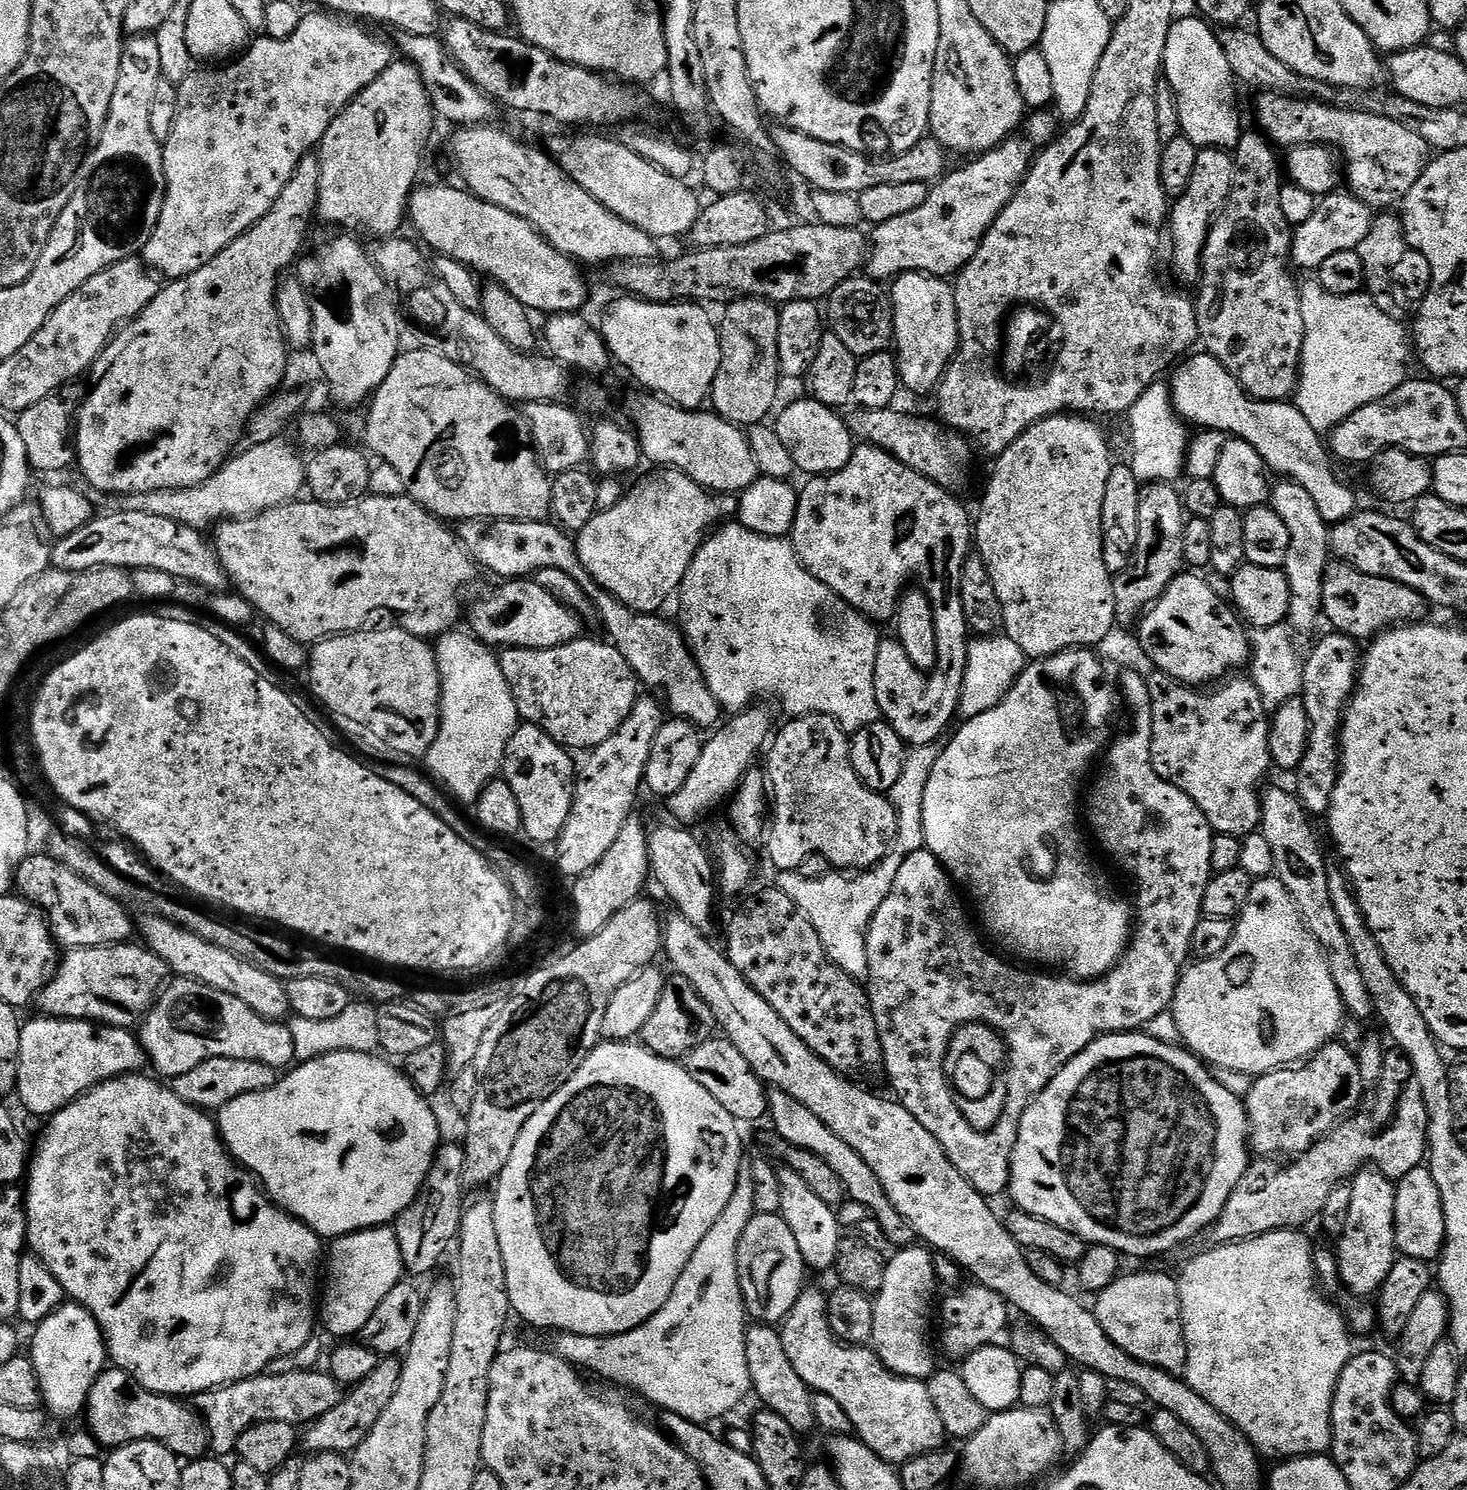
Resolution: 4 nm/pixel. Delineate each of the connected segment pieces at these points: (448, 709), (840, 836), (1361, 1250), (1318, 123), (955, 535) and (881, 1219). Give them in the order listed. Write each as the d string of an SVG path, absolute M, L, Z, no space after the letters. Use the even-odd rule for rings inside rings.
M453 630L451 632L445 632L444 635L439 637L434 644L436 649L436 661L438 662L438 670L440 671L440 729L434 738L434 742L430 746L430 750L426 757L426 763L428 763L429 770L437 776L435 779L443 785L446 789L447 795L451 797L453 801L459 802L458 800L461 800L462 803L472 806L480 799L480 795L484 793L485 786L492 783L493 780L497 779L497 777L501 775L508 740L516 733L517 727L521 723L521 718L520 711L516 709L516 703L512 697L510 686L502 674L502 666L500 665L497 653L493 651L489 645L483 644L482 641L476 639L475 636L469 634L467 631L464 631L465 633L460 631L461 630Z
M798 716L787 723L771 737L766 752L770 819L762 845L769 862L776 870L784 870L789 867L788 856L822 854L836 870L873 868L896 842L896 807L885 793L870 790L858 778L848 757L849 733L837 720Z
M1369 1166L1357 1171L1350 1181L1350 1215L1346 1230L1335 1245L1336 1265L1340 1283L1349 1288L1356 1298L1372 1298L1386 1282L1386 1274L1398 1258L1395 1232L1396 1184ZM1369 1296L1369 1297L1368 1297Z
M1264 90L1257 96L1260 96L1256 100L1256 120L1260 123L1258 128L1273 145L1287 150L1297 144L1322 144L1335 150L1342 157L1342 172L1346 177L1346 184L1348 180L1347 191L1373 210L1388 210L1391 209L1388 208L1391 204L1399 205L1410 186L1418 182L1429 162L1430 149L1426 142L1422 142L1422 137L1414 134L1414 130L1406 130L1406 126L1398 122L1390 122L1390 118L1362 112L1356 106L1335 108L1335 103L1301 98L1299 95L1285 96L1279 92Z
M866 443L853 447L850 462L846 462L846 466L842 466L842 470L831 472L828 476L811 477L807 482L808 484L804 488L801 487L798 494L799 506L790 533L792 548L798 554L799 561L802 562L803 568L807 572L814 574L814 578L818 578L818 582L825 584L833 594L840 597L843 603L847 604L849 608L855 608L861 616L866 616L873 622L891 621L895 617L896 605L900 597L909 587L908 580L914 579L915 576L917 582L920 583L917 585L933 602L940 602L940 600L947 598L948 584L956 586L961 583L964 562L969 559L970 549L974 544L974 520L970 512L968 516L967 510L952 497L955 495L949 489L943 488L941 484L936 484L922 474L918 474L918 470L910 470L910 466L898 462L898 458L894 458L886 450L875 448L873 444Z
M774 1088L769 1091L768 1110L768 1118L769 1121L772 1120L773 1131L777 1132L784 1141L790 1142L791 1145L810 1150L826 1161L830 1170L833 1170L834 1174L837 1174L838 1178L842 1180L845 1195L851 1201L862 1203L866 1207L871 1217L882 1227L885 1241L889 1245L894 1244L893 1247L901 1248L913 1243L916 1236L915 1232L906 1220L898 1214L893 1203L890 1202L885 1188L878 1182L877 1175L866 1162L862 1161L856 1150L851 1149L846 1142L838 1138L820 1118L811 1113L808 1107L782 1090Z

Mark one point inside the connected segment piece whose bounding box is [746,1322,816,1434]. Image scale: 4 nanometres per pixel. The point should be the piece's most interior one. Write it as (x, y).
(774, 1381)

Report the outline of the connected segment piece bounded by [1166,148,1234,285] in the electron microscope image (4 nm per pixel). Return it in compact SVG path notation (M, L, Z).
M1201 148L1197 151L1194 174L1190 178L1186 190L1175 197L1166 225L1166 232L1170 237L1170 248L1172 244L1172 268L1176 271L1177 278L1184 284L1195 285L1199 281L1200 255L1204 253L1210 226L1216 221L1216 215L1220 213L1226 198L1230 194L1230 182L1233 178L1234 162L1232 161L1231 151L1222 148Z

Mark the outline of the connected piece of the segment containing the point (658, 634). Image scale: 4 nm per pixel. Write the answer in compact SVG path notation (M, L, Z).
M466 520L459 528L460 544L468 552L468 557L483 571L485 568L500 576L496 578L519 580L531 577L543 568L570 574L570 578L582 586L596 608L599 623L604 623L608 631L607 639L618 650L618 654L630 662L630 670L634 670L641 685L662 697L667 711L673 717L689 720L701 730L707 730L711 724L716 726L721 723L720 703L714 694L710 694L710 686L706 686L706 678L692 657L692 650L683 631L673 621L672 625L670 621L663 620L663 615L630 610L630 606L618 602L614 594L598 586L586 566L582 566L575 539L565 529L543 520Z

